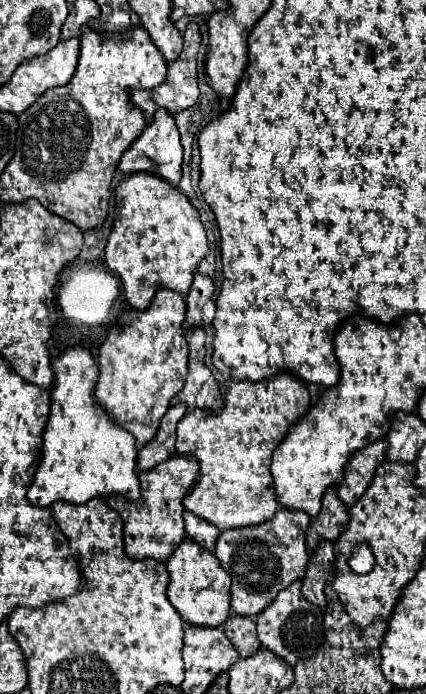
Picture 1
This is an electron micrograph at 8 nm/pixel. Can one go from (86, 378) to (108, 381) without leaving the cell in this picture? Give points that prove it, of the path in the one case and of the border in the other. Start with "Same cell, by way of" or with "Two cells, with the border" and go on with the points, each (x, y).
Two cells, with the border (96, 357), (97, 364), (99, 365), (99, 377), (94, 389), (95, 398), (99, 406), (102, 406), (102, 409), (106, 411), (108, 417), (128, 432)

